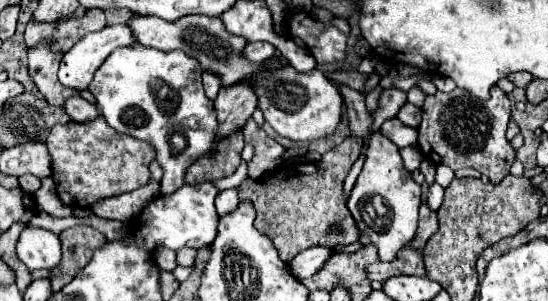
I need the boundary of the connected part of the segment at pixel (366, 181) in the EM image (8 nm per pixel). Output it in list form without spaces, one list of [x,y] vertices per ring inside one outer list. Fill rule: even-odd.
[[[379,132],[369,138],[365,166],[357,178],[355,188],[351,190],[347,206],[357,222],[359,232],[379,248],[379,258],[383,262],[393,260],[397,250],[407,246],[415,236],[419,220],[417,212],[421,206],[421,186],[403,166],[399,148],[391,140],[385,140],[385,136],[381,136]]]

